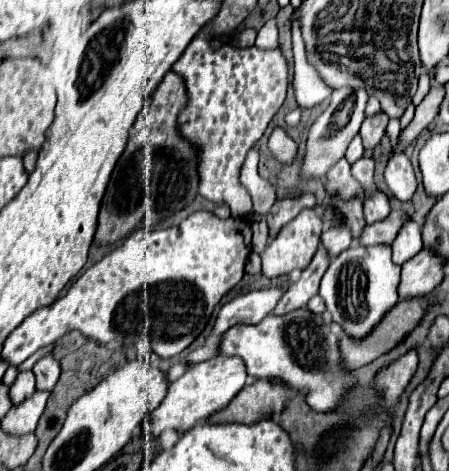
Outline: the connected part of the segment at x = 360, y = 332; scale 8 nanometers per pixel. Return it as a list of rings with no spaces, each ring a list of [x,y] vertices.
[[[352,246],[332,260],[320,284],[320,296],[326,302],[332,322],[340,324],[344,334],[350,338],[364,338],[364,334],[372,332],[372,326],[396,306],[398,284],[400,266],[392,262],[390,246]]]

